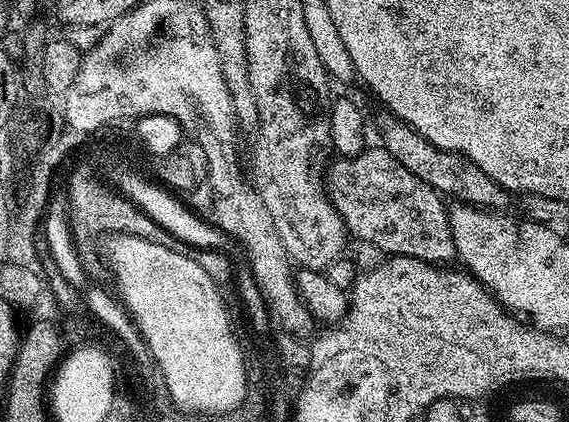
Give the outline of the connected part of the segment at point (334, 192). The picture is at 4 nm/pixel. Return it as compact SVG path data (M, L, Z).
M371 146L357 155L334 157L325 176L325 188L346 231L359 241L382 250L382 255L402 254L434 264L449 264L457 258L444 197L408 171L384 147Z

